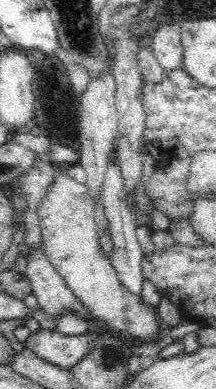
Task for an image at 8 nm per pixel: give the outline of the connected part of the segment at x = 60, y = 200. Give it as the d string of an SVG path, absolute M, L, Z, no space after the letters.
M54 165L53 183L37 207L46 259L57 269L57 274L73 291L73 296L103 325L115 332L125 331L142 342L162 341L161 321L155 308L144 303L141 295L133 294L121 284L111 259L99 247L93 199L88 195L86 185L78 183L69 175L69 166Z

